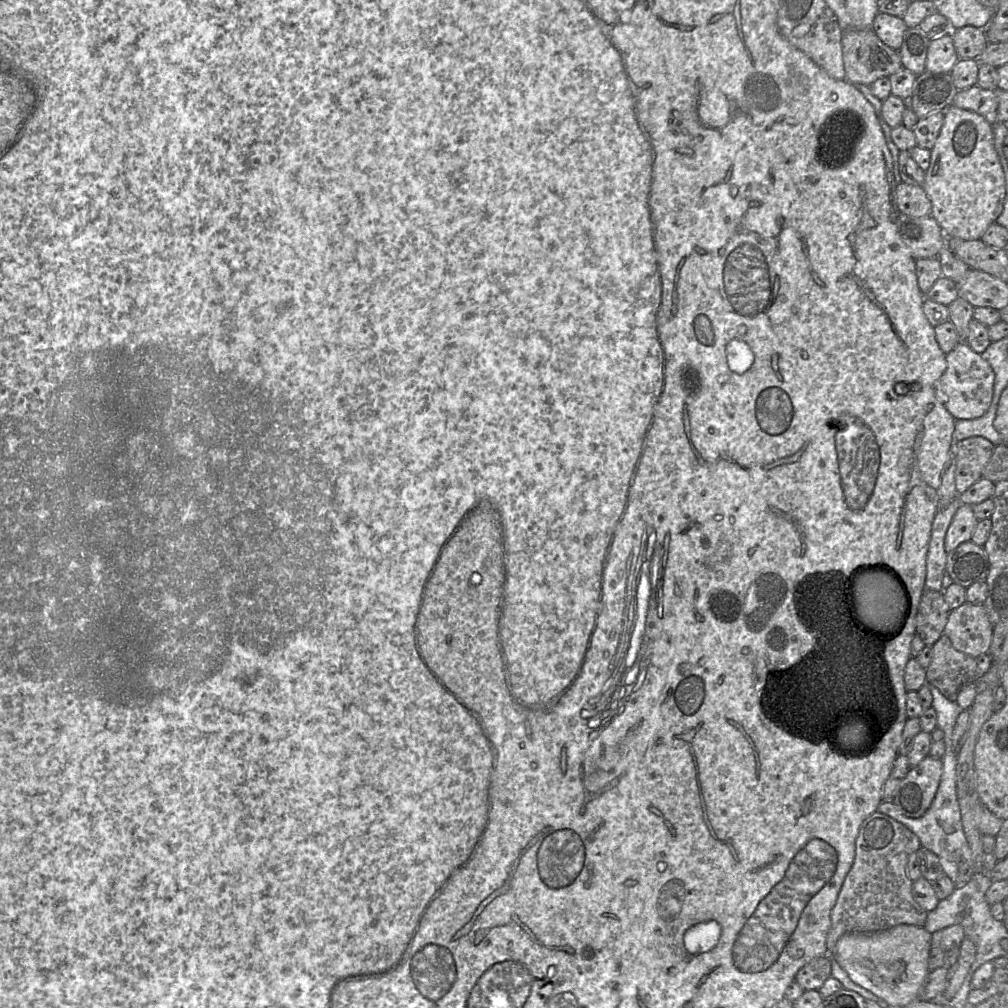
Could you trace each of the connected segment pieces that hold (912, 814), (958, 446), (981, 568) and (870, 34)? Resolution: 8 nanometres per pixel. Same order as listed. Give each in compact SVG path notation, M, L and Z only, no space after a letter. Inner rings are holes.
M930 755L910 767L892 798L901 813L910 818L918 818L926 812L938 790L942 768L942 759Z
M973 436L953 445L955 459L955 486L959 494L977 482L983 474L995 445L980 436Z
M971 540L963 542L947 554L945 571L954 583L964 588L976 581L985 580L988 570L988 556L983 546Z
M873 29L843 31L842 56L845 80L852 84L870 86L879 78L889 77L902 68L898 51L884 44Z

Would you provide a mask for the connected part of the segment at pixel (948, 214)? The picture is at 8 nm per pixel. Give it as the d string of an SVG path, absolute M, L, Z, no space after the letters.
M951 105L944 111L943 125L930 152L923 189L931 202L931 216L949 238L980 240L1002 213L1005 198L1005 179L994 149L993 126L976 112Z

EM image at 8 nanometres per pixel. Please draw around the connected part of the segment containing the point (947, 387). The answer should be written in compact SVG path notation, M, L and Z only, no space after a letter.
M959 342L945 357L947 366L938 381L938 388L943 393L944 406L956 420L981 417L992 400L993 369L981 354L974 352L965 342Z

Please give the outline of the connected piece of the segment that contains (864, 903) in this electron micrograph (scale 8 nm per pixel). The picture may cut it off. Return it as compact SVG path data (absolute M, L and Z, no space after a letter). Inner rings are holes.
M878 810L863 821L856 838L853 865L831 911L831 928L826 939L828 953L845 933L875 932L899 924L924 926L928 912L915 901L913 881L907 871L909 855L920 847L916 834Z

